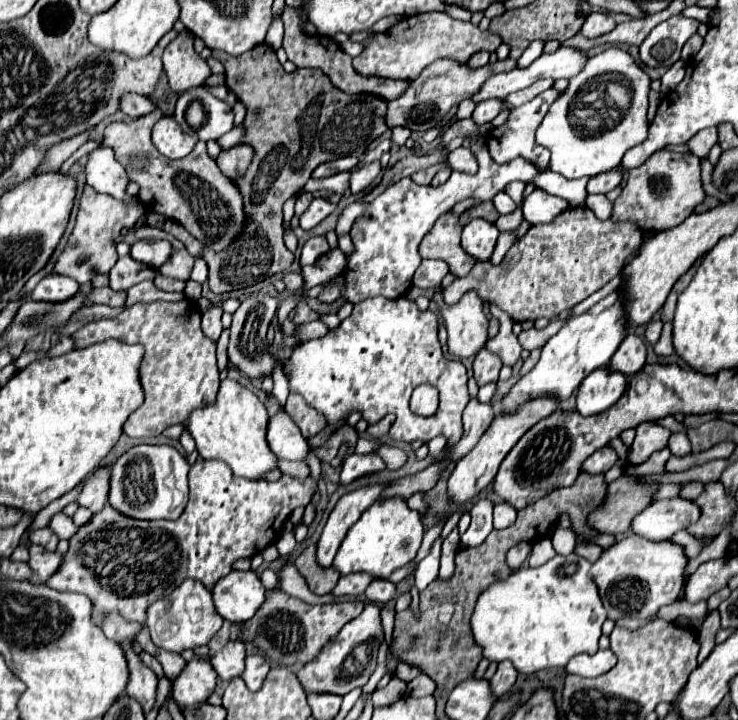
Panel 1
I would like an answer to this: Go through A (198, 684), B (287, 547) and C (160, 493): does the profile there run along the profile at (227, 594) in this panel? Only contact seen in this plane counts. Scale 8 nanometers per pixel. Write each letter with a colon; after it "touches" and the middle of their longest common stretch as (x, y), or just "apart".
A: apart
B: apart
C: apart

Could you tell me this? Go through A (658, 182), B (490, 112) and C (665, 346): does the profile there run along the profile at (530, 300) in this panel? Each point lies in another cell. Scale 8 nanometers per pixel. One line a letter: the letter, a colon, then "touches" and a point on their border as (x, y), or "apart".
A: touches (627, 223)
B: apart
C: apart

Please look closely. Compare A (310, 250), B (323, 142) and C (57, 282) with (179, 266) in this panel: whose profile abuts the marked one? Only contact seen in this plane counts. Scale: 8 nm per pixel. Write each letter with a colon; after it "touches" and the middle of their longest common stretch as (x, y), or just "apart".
A: apart
B: touches (190, 254)
C: apart

